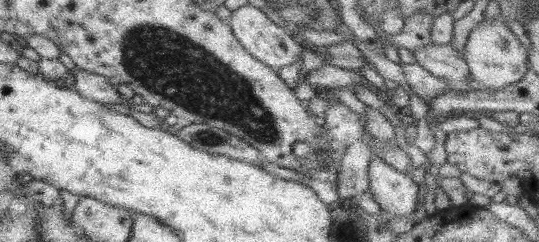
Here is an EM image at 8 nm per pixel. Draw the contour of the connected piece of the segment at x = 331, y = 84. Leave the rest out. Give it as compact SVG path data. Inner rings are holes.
M325 65L318 70L312 70L305 74L305 82L312 88L338 89L348 88L353 89L356 85L362 85L364 76L360 71L352 71L349 69L338 68L333 65Z

